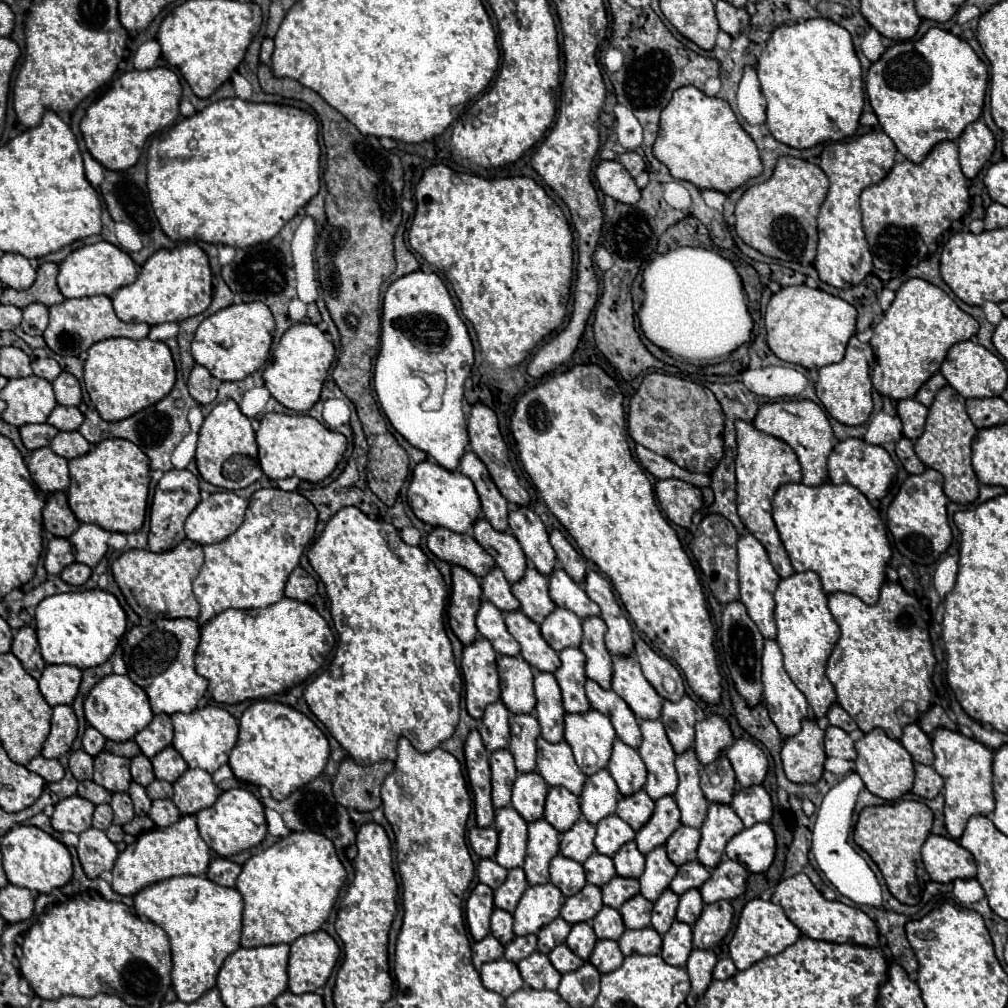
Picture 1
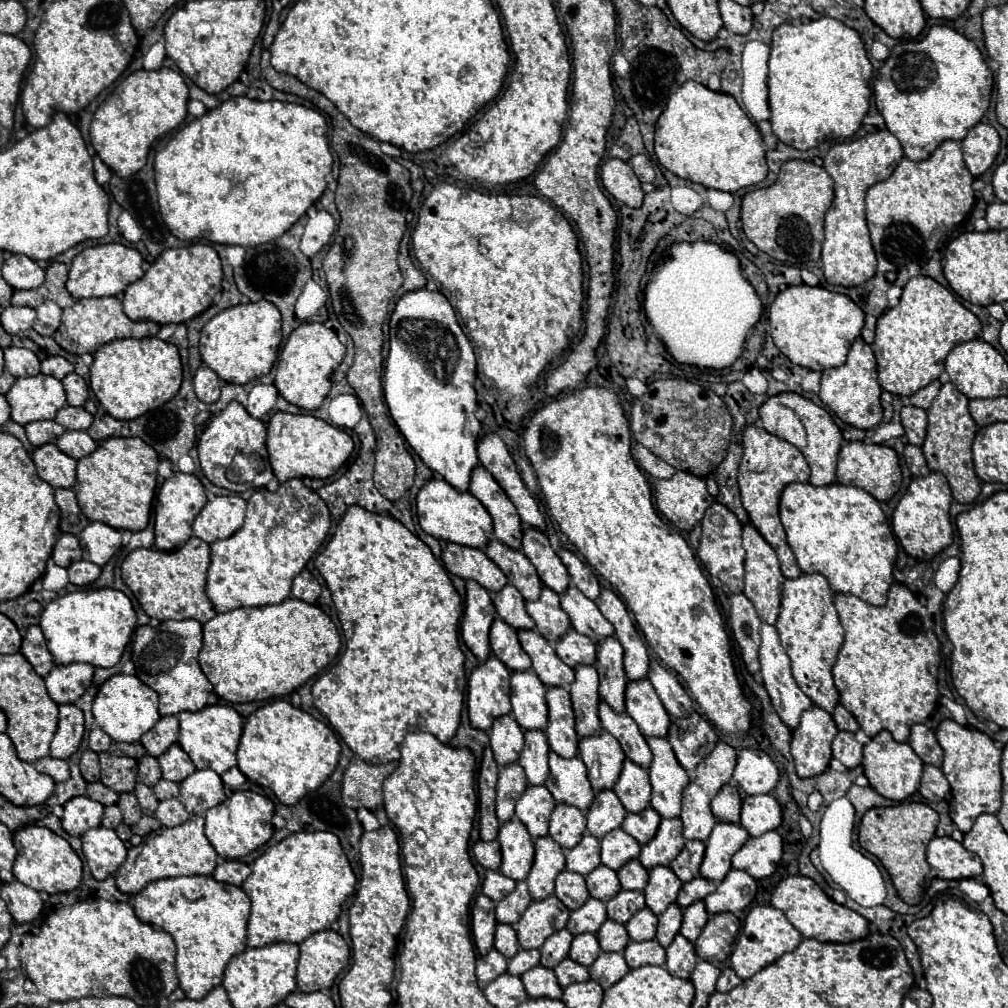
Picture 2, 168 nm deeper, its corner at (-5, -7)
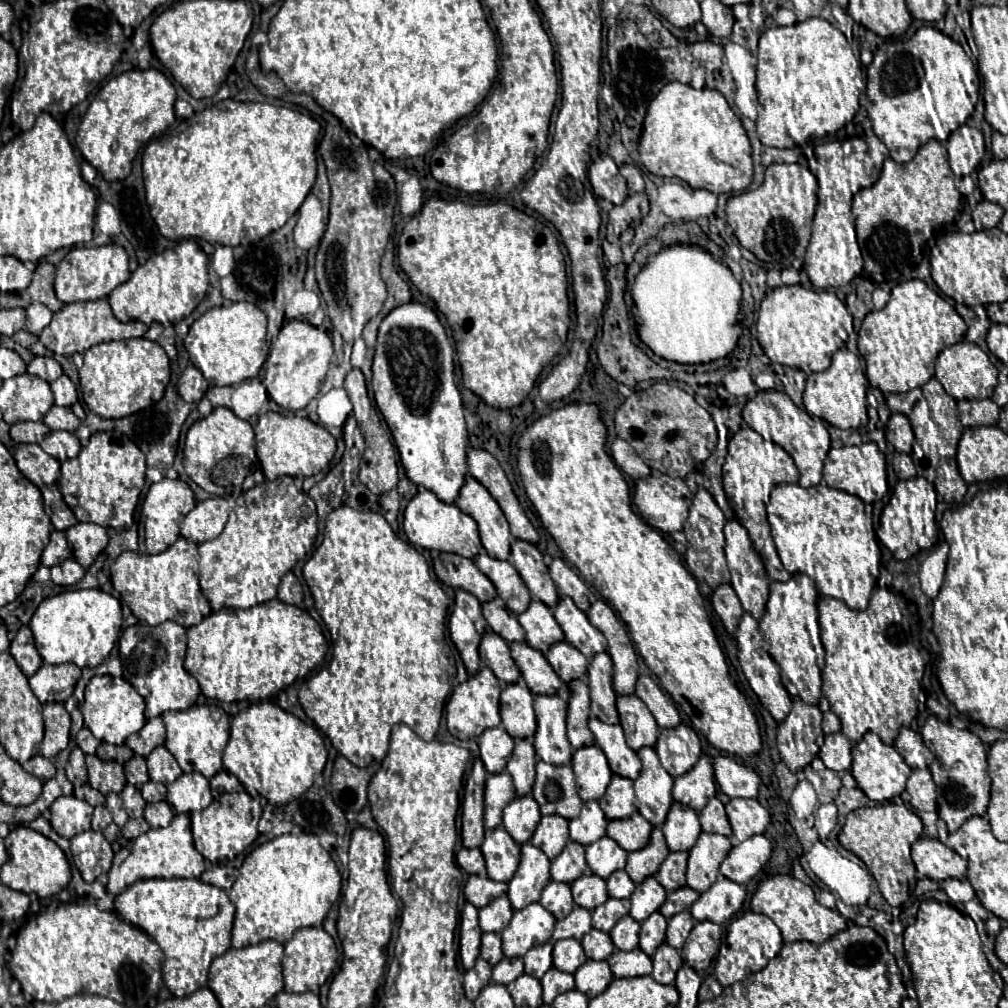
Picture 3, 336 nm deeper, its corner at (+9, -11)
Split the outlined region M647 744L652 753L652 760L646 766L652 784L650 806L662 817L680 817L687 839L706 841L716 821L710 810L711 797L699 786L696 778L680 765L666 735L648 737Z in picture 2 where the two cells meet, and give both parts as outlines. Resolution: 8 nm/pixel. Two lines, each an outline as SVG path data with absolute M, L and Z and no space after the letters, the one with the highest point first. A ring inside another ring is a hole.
M653 735L648 737L647 744L652 753L652 760L649 766L646 766L652 784L650 806L662 817L680 817L680 810L682 809L682 790L687 785L691 774L680 765L679 759L676 758L675 751L672 750L671 743L669 743L666 735Z
M692 775L682 790L680 818L687 839L706 841L715 824L715 816L710 810L711 797L699 786Z

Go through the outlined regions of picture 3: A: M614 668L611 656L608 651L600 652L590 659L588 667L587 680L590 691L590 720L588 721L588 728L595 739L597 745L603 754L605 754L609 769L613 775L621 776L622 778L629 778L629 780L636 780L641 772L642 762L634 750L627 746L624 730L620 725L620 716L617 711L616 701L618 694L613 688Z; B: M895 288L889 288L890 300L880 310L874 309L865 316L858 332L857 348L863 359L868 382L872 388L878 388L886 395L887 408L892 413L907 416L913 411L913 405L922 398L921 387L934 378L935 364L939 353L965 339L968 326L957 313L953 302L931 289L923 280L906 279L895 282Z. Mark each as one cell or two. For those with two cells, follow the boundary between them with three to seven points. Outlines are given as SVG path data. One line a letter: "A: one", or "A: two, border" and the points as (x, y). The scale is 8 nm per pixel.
A: two, border (591, 716), (600, 719), (604, 723), (619, 724)
B: two, border (920, 387), (914, 387), (904, 392), (885, 394)

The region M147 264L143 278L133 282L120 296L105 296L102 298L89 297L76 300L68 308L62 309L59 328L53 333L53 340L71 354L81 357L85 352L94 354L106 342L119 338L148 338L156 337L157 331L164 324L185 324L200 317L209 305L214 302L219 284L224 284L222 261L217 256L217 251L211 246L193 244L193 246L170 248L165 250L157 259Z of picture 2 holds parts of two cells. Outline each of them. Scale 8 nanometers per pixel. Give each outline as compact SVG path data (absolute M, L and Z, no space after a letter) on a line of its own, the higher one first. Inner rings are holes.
M193 244L193 246L170 248L157 259L147 264L143 278L133 282L120 294L123 312L131 320L147 320L159 324L185 324L200 317L214 302L219 284L224 284L222 261L211 246Z
M119 296L89 297L76 300L68 308L62 309L60 326L52 338L63 350L81 357L85 352L94 354L100 346L111 340L156 337L159 328L159 324L155 322L131 320L127 317L123 312Z

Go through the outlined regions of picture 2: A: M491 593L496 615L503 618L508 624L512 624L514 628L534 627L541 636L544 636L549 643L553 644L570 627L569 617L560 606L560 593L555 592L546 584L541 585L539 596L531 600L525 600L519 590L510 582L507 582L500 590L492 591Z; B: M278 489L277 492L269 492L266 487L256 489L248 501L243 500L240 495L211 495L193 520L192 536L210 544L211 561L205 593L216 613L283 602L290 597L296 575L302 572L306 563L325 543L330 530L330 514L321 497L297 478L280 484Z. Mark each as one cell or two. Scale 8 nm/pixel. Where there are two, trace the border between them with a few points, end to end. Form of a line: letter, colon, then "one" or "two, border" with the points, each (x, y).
A: two, border (526, 600), (524, 608), (532, 619), (534, 627)
B: two, border (248, 501), (246, 504), (246, 517), (242, 526), (229, 537), (218, 539), (210, 545)

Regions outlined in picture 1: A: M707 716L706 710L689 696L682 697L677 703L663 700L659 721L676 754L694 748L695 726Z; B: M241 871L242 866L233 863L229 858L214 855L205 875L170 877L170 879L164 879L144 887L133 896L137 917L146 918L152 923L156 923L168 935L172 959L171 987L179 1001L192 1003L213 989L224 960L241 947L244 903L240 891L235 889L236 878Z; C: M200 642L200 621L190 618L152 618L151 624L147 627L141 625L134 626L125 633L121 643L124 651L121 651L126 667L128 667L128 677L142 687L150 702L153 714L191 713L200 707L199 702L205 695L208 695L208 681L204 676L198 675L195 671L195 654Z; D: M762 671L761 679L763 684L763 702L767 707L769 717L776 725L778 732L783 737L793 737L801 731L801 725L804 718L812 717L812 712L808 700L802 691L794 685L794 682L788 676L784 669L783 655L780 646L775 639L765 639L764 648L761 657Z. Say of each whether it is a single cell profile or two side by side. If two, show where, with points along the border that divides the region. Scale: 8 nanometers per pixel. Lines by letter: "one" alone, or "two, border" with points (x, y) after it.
A: one
B: two, border (204, 876), (223, 886), (234, 887)
C: one
D: one

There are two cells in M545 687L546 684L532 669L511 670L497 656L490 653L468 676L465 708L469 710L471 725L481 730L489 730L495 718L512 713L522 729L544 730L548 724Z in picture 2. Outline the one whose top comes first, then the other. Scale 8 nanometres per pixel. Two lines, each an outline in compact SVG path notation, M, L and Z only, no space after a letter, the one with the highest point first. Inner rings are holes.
M492 653L471 670L465 708L473 727L489 730L495 718L511 713L510 671Z
M532 669L510 671L511 713L522 729L544 730L548 724L545 687Z

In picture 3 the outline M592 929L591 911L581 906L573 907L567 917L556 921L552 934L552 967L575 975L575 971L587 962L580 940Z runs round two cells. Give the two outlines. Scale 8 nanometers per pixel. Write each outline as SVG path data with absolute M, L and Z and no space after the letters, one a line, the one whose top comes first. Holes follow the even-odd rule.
M575 906L567 917L556 921L552 941L564 940L566 938L582 940L583 936L592 929L591 911L581 908L581 906Z
M566 938L553 941L552 967L557 968L560 972L575 975L575 971L585 962L587 962L587 956L580 940Z

